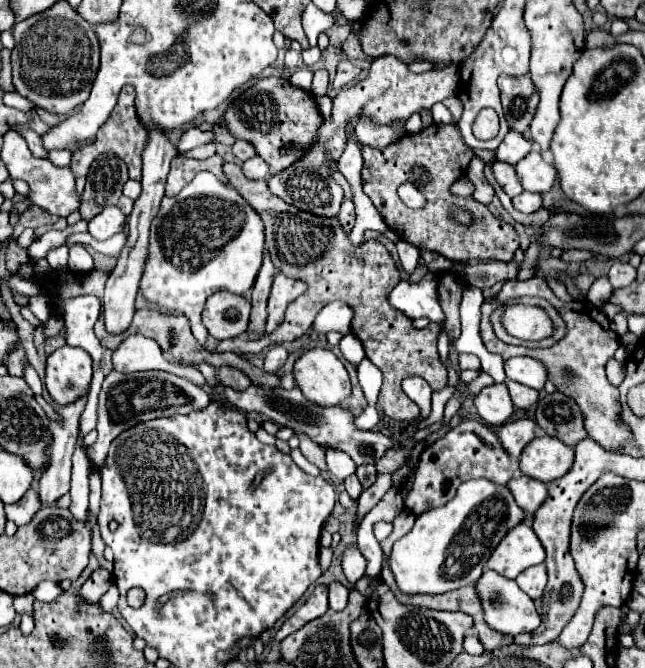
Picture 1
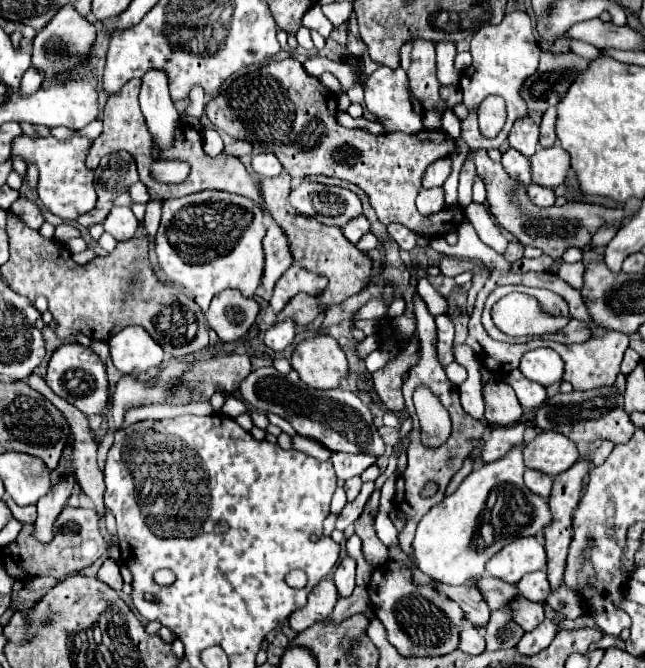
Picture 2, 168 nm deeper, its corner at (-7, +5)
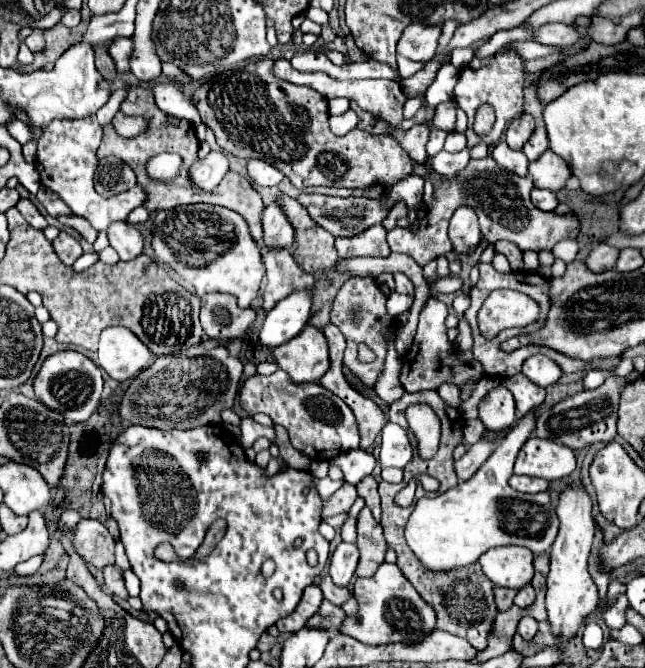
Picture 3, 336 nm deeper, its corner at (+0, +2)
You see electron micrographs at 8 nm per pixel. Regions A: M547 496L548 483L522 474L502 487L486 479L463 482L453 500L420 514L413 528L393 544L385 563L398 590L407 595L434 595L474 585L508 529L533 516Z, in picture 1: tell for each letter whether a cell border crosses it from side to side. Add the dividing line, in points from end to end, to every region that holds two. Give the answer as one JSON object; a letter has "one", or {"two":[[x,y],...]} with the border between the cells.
{"A":{"two":[[506,484],[514,502],[528,516]]}}

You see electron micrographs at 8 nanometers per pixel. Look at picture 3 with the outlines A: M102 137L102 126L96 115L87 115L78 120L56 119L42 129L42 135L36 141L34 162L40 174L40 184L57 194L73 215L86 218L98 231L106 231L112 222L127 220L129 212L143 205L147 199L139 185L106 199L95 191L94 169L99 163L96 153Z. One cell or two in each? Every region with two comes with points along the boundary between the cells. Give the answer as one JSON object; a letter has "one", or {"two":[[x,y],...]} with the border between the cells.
{"A":"one"}

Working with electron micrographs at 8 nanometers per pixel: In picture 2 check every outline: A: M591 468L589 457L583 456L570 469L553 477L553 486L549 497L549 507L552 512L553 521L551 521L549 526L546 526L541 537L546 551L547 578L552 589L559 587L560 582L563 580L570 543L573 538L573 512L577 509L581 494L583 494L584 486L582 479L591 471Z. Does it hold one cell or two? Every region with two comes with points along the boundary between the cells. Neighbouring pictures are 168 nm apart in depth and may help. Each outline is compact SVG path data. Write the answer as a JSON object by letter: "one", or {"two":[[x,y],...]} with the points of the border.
{"A":"one"}

